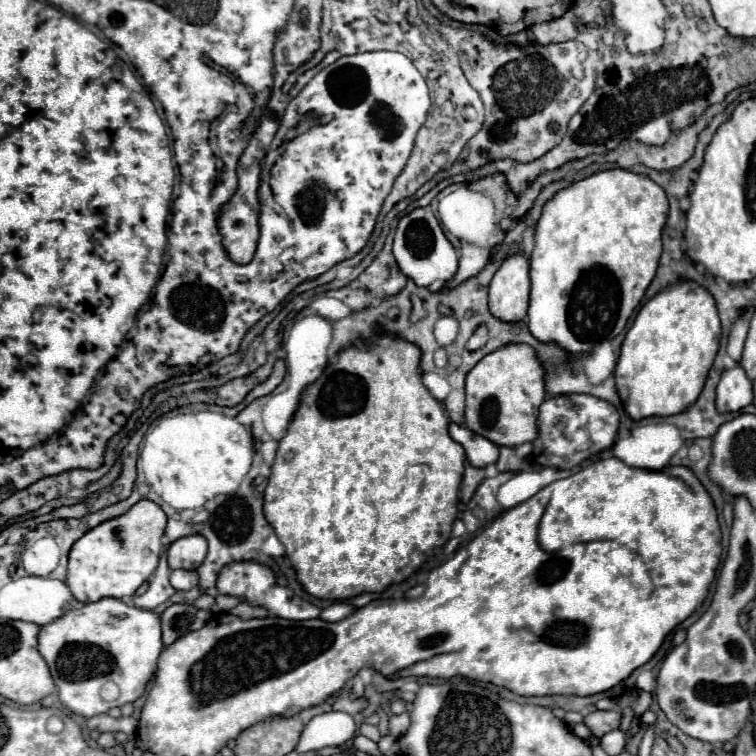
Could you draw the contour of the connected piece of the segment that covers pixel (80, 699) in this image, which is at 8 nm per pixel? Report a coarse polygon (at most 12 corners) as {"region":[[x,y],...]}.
{"region":[[110,597],[42,627],[62,705],[140,699],[160,617]]}

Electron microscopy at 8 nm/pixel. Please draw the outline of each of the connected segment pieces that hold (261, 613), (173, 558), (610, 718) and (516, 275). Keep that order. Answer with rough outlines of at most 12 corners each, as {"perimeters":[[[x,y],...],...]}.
{"perimeters":[[[238,603],[230,613],[242,619],[266,617],[264,607]],[[202,535],[168,547],[168,567],[196,571],[206,559]],[[594,711],[584,723],[596,737],[620,727],[620,711]],[[508,257],[488,287],[492,317],[518,323],[530,295],[528,259]]]}

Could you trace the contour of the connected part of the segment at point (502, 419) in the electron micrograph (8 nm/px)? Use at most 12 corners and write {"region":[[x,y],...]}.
{"region":[[516,343],[466,375],[464,425],[496,445],[534,441],[546,399]]}

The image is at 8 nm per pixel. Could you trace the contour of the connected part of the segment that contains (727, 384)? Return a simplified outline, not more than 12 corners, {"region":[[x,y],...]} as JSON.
{"region":[[742,367],[722,373],[716,387],[718,413],[752,403],[752,381]]}

